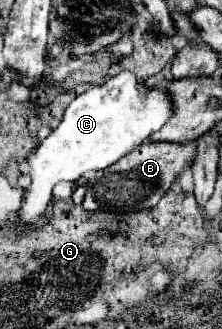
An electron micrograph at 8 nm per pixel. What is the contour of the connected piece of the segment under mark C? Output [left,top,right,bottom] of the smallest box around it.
[19,70,173,224]

